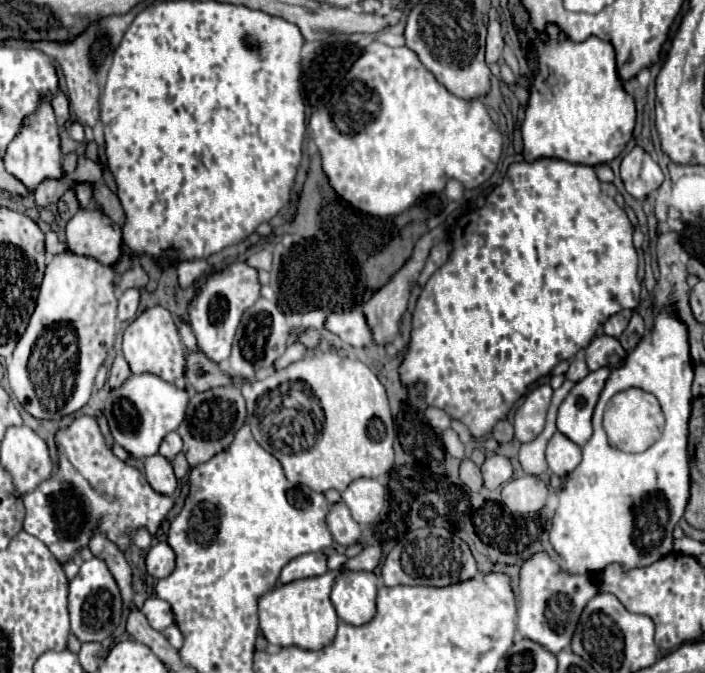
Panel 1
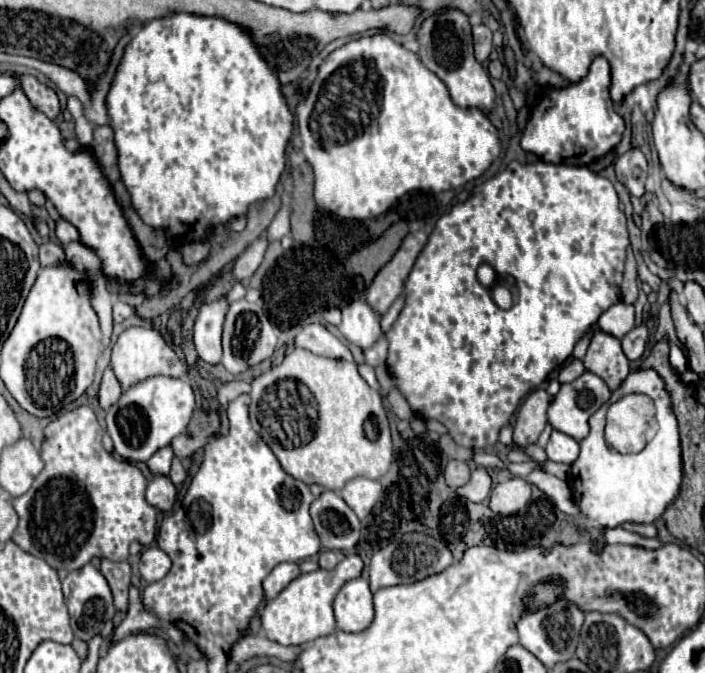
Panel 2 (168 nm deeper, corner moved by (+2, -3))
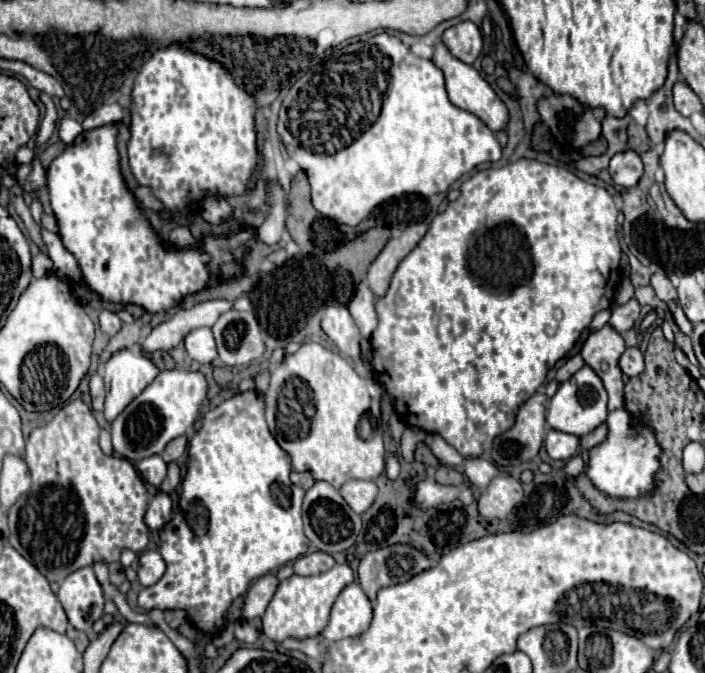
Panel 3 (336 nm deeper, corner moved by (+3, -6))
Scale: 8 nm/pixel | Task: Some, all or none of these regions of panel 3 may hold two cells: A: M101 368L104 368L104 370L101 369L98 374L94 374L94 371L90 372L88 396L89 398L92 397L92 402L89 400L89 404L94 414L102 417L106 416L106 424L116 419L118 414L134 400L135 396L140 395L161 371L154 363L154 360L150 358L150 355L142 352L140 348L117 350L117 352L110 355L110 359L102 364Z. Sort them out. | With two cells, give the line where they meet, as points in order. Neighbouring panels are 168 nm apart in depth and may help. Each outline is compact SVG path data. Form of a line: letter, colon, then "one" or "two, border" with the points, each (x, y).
A: two, border (101, 371), (105, 387), (104, 406), (101, 415)

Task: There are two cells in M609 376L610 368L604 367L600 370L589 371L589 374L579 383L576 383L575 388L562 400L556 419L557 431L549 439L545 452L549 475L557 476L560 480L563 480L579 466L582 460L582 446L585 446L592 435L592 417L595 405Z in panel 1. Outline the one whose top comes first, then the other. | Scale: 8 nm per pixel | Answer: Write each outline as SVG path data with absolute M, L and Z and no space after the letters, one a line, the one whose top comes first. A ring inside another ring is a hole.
M610 368L589 371L589 374L567 394L559 405L556 427L577 446L585 446L592 435L592 417Z
M556 431L549 439L545 452L548 474L563 480L582 460L582 447L571 442L569 438Z

